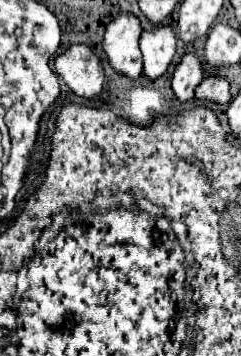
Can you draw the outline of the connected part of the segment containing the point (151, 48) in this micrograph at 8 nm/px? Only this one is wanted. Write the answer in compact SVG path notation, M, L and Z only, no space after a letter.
M151 26L141 34L141 52L143 52L143 78L157 80L161 78L175 54L177 38L169 26Z

